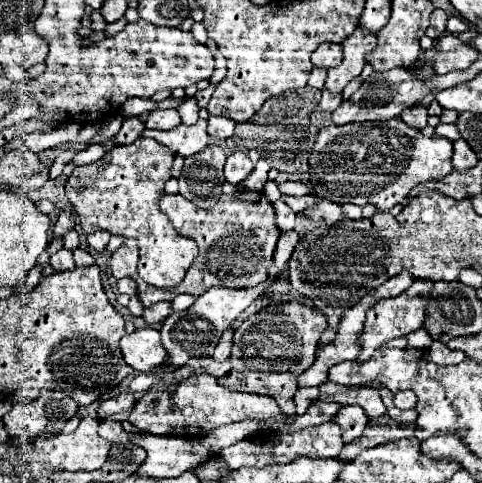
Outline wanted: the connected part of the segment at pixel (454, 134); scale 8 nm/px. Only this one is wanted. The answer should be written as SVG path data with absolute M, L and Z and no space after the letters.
M440 123L440 125L436 127L436 135L444 137L444 139L448 139L448 141L452 141L452 143L454 143L456 139L460 139L456 125L444 125L444 123Z

